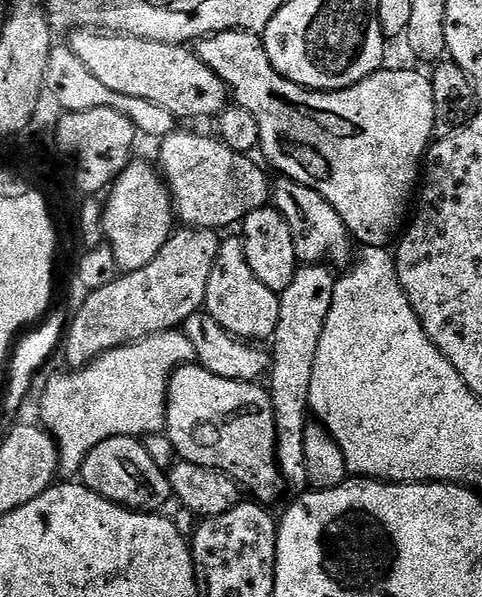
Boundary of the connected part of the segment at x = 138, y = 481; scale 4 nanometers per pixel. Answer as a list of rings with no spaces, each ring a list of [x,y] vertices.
[[[115,437],[98,443],[98,447],[86,455],[78,477],[86,488],[99,497],[141,513],[163,510],[163,505],[173,500],[167,472],[150,459],[143,440],[135,437]]]

